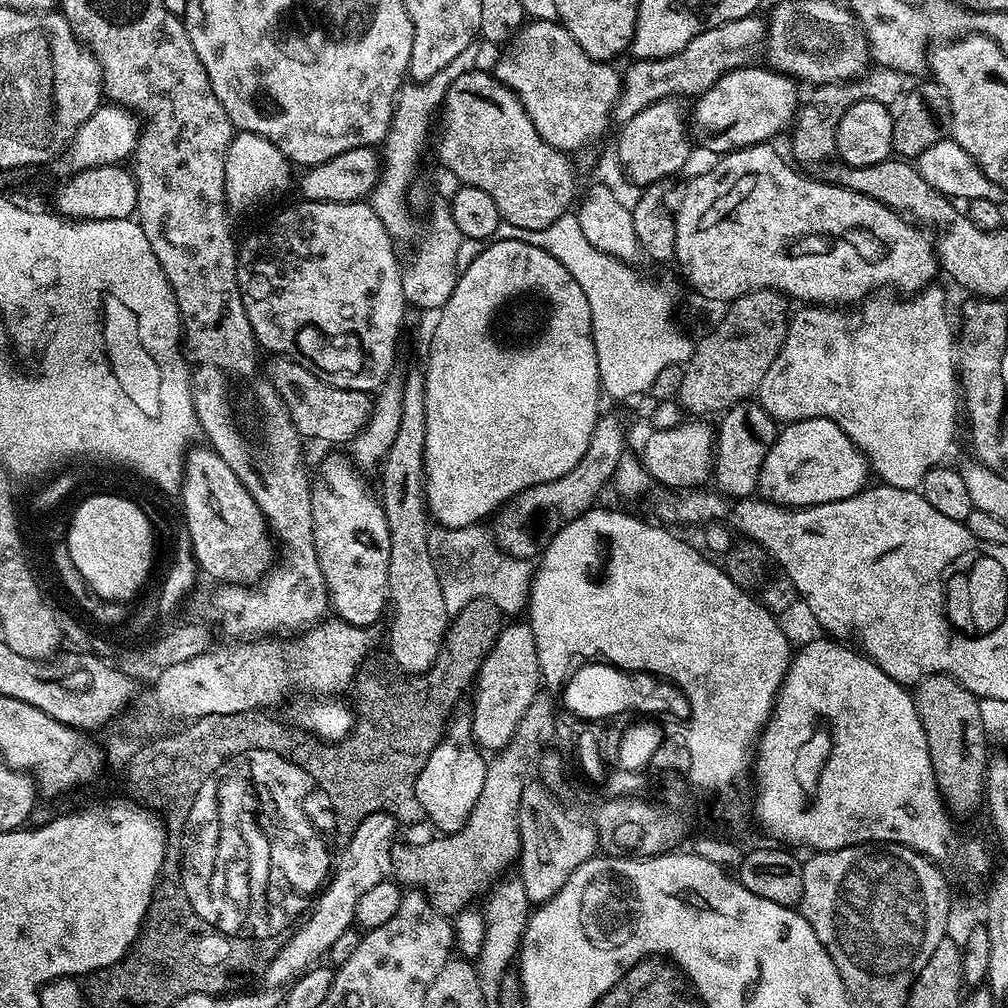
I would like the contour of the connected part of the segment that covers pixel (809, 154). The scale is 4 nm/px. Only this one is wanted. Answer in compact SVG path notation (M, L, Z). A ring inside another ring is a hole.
M879 66L873 67L873 69L873 72L865 71L854 80L842 80L839 84L821 84L809 91L812 93L809 94L808 101L805 104L803 101L799 105L798 115L795 117L794 127L791 129L791 131L793 130L793 157L791 156L791 159L797 165L808 164L811 160L826 162L833 157L836 147L836 127L842 118L842 114L846 114L846 110L850 110L850 106L854 106L863 100L877 100L879 104L892 106L905 95L905 73L895 72L893 68Z

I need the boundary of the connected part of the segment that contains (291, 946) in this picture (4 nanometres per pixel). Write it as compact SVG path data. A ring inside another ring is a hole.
M375 812L367 816L357 829L350 832L352 841L341 854L338 867L331 873L314 907L286 942L286 946L264 970L262 979L265 980L263 983L267 987L283 989L297 981L327 953L344 930L353 927L359 899L391 873L391 855L394 841L397 839L396 828L398 829L398 821L391 812Z

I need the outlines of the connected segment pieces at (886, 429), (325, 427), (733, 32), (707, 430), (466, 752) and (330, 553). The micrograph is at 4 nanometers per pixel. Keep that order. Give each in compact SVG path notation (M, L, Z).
M925 286L915 294L909 295L907 298L900 298L904 300L891 300L891 295L888 294L876 294L871 298L865 299L863 303L859 305L855 310L845 310L840 306L800 306L800 308L791 313L789 322L788 322L788 333L784 339L784 345L782 350L778 354L778 358L774 358L774 363L770 366L770 370L766 370L766 378L762 378L762 386L758 393L758 403L764 407L772 419L777 422L791 422L793 420L809 420L810 418L826 418L830 422L834 422L838 427L842 429L843 432L847 434L853 442L856 444L856 448L863 454L865 460L868 462L869 469L873 473L876 472L881 476L883 483L889 488L911 488L913 490L919 489L922 478L926 474L926 470L936 467L937 464L941 463L945 459L944 455L948 452L948 447L952 444L952 434L956 430L956 392L958 396L958 368L954 363L954 324L948 321L948 312L944 309L944 292L937 286Z
M276 354L271 359L266 364L266 379L282 398L301 437L308 440L325 439L331 446L344 446L355 438L372 414L373 397L369 393L330 386L315 376L303 362L287 355Z
M743 16L737 20L731 20L725 24L717 24L714 28L705 28L688 43L682 51L673 56L658 58L657 60L633 59L628 69L623 69L620 96L616 100L614 116L617 121L623 122L634 118L646 106L650 106L659 100L669 98L695 98L700 96L718 78L722 78L727 72L732 72L745 63L744 58L748 54L756 35L761 35L762 28L755 24L755 19Z
M700 418L689 419L687 422L675 424L672 428L657 428L649 431L648 441L642 451L642 463L648 475L657 485L665 484L675 490L692 490L704 479L709 479L714 468L714 449L716 447L716 432Z
M467 715L458 716L449 719L438 746L434 746L430 758L426 758L426 766L422 766L416 776L418 802L427 823L432 823L440 834L454 833L468 821L470 810L474 810L478 802L478 794L482 794L482 782L488 769L482 749L472 737L471 719Z
M332 450L328 453L323 461L318 465L316 480L311 481L312 486L312 529L314 530L314 542L316 553L318 554L318 566L322 570L322 578L328 587L328 602L331 611L335 613L339 619L344 620L348 624L353 624L359 628L366 628L375 625L375 620L383 614L384 608L386 612L386 605L389 603L388 594L388 580L387 580L387 567L390 566L390 526L386 522L386 514L384 513L384 505L375 495L372 496L368 490L367 484L364 482L361 469L352 462L347 455L339 456L339 451Z

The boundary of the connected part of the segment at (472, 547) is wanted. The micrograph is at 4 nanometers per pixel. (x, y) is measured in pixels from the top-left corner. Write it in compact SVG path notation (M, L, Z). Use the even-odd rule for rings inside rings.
M480 524L460 528L436 526L429 529L427 542L443 601L450 614L463 613L475 600L489 600L508 618L519 617L516 615L527 609L533 565L527 559L504 552L488 528Z

